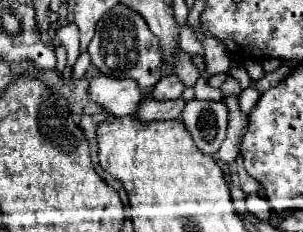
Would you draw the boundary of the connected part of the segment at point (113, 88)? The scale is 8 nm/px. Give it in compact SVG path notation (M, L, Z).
M97 74L89 80L89 98L115 118L123 118L133 114L137 104L147 96L139 92L133 80L119 80Z

